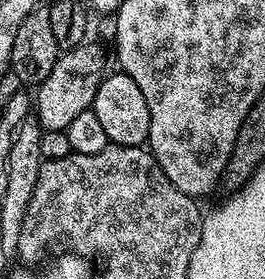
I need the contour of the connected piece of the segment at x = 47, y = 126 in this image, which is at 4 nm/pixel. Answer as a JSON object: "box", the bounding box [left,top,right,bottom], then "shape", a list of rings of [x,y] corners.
{"box":[33,41,105,131],"shape":[[[85,41],[73,49],[64,50],[51,74],[38,84],[33,97],[33,111],[43,131],[64,131],[81,112],[92,108],[100,77],[104,74],[105,55],[101,46]]]}

